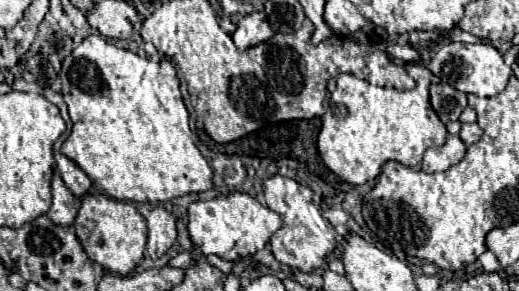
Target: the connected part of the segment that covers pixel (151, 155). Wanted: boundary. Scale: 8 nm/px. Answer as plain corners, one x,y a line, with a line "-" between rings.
88,36
72,50
70,58
64,60
60,80
72,120
72,132
64,140
60,152
76,162
98,190
116,200
158,204
190,192
206,192
214,186
212,168
192,142
189,113
180,96
176,68
170,60
150,62
100,36

